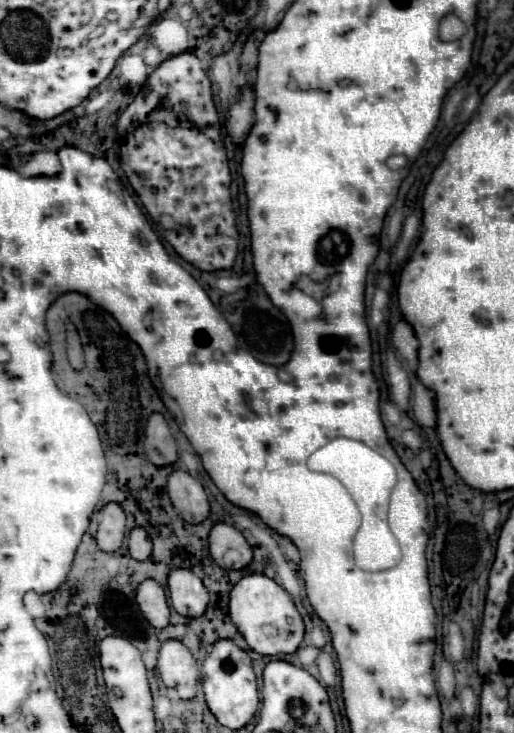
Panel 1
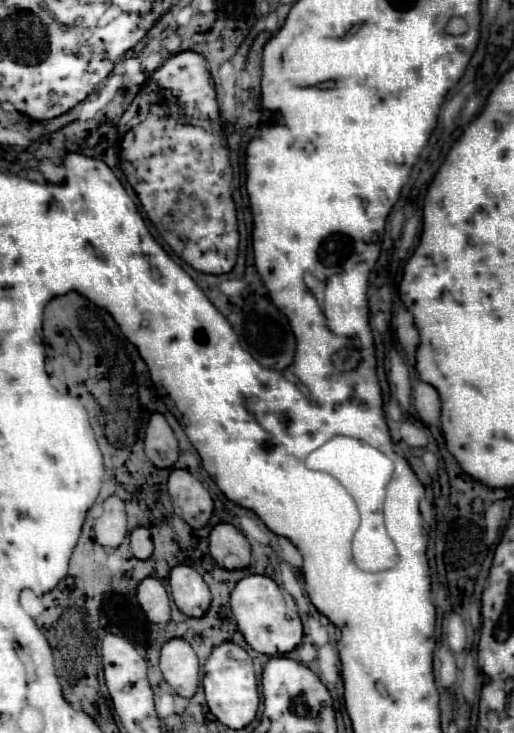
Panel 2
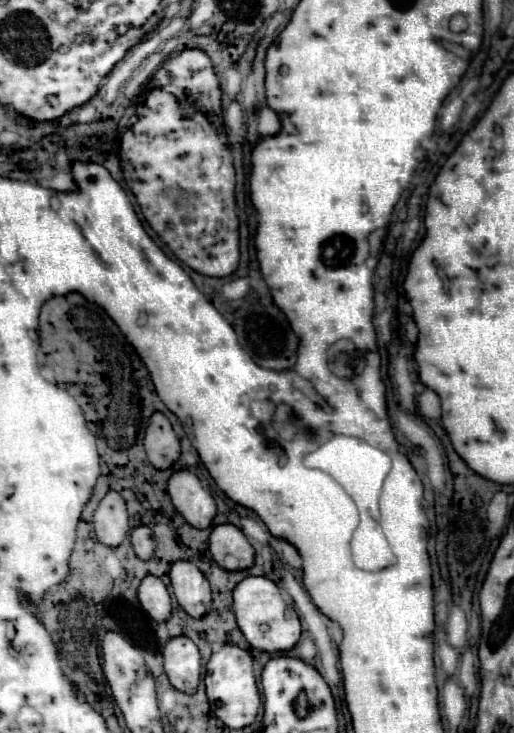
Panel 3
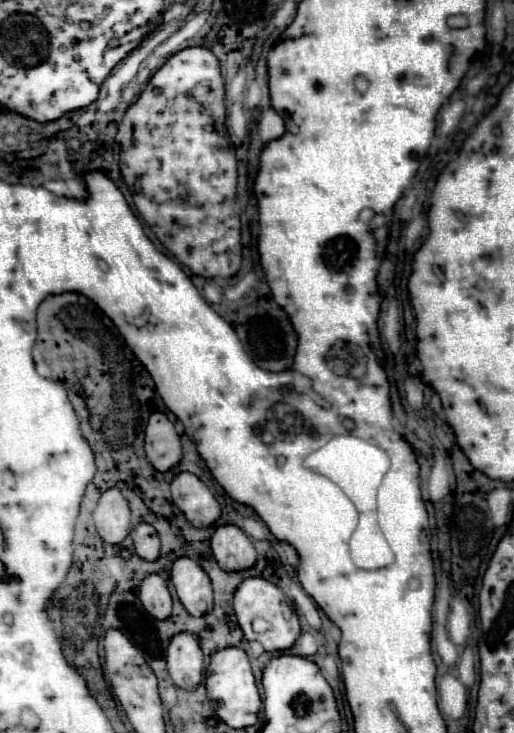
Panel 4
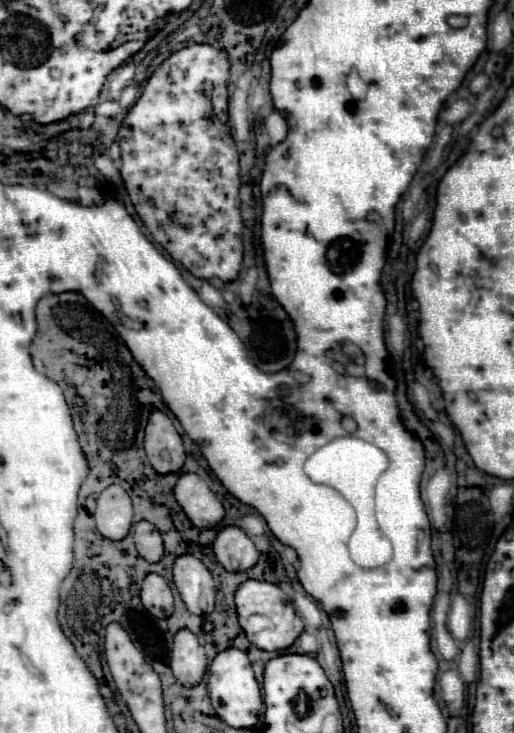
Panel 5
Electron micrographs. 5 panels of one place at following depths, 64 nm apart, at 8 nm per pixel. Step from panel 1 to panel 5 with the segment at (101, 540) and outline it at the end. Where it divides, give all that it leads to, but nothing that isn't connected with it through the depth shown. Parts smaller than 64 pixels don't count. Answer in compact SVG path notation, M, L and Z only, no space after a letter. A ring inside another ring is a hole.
M108 486L98 496L96 528L110 540L122 540L132 526L132 500L122 486Z

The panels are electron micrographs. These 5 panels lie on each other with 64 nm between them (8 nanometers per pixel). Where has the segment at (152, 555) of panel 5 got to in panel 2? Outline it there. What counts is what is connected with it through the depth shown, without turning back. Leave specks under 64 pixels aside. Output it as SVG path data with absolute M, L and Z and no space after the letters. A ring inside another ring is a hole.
M134 528L130 534L130 548L132 554L138 560L146 560L152 556L152 538L150 538L150 530L148 528Z

